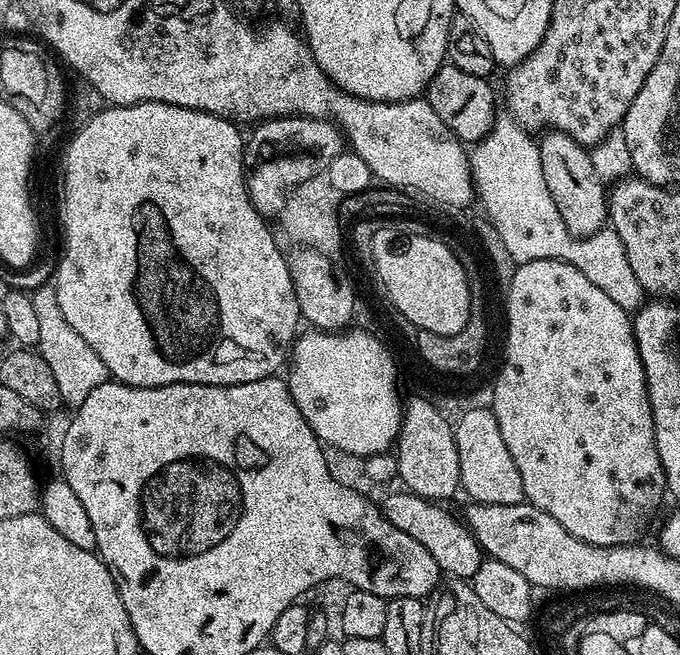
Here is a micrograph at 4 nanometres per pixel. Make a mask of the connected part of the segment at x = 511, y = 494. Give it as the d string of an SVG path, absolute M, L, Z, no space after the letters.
M476 407L480 408L468 408L454 420L463 495L468 495L467 499L474 504L514 506L525 503L522 474L518 474L518 466L514 466L510 450L506 450L502 430L498 430L498 418L494 418L491 407Z

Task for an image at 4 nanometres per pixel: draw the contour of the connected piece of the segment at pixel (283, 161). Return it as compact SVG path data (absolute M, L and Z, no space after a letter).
M276 117L261 121L255 128L245 143L245 184L255 209L266 220L274 220L282 210L281 191L325 173L330 162L344 150L343 132L333 121L308 117Z

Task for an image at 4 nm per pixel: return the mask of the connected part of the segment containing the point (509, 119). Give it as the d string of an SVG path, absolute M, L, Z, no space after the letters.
M497 115L486 138L471 149L470 163L475 195L484 203L483 215L498 230L513 262L522 265L535 260L565 260L582 270L624 312L635 313L645 303L646 293L630 267L630 258L626 258L626 246L611 226L598 229L593 236L570 234L554 198L550 198L546 178L542 178L539 143L513 116Z

